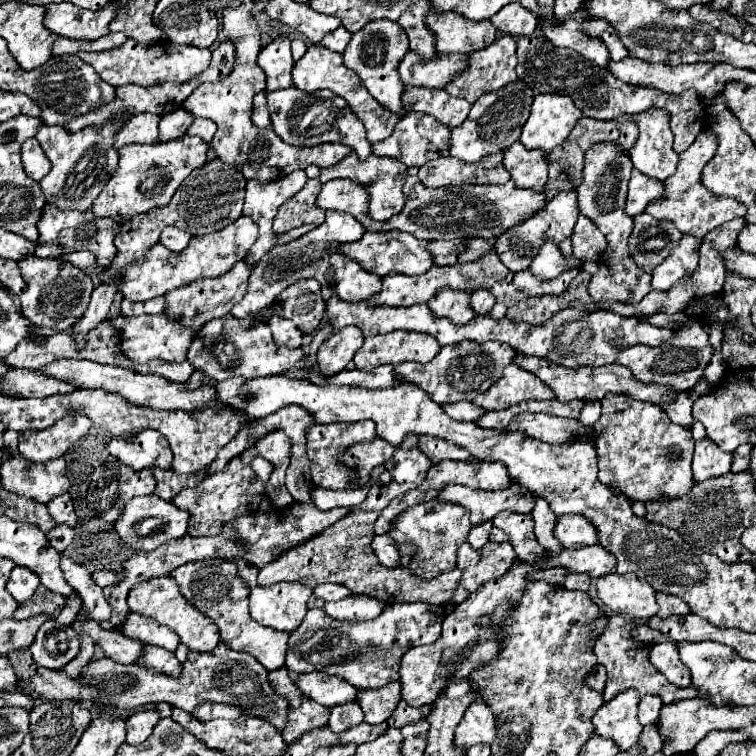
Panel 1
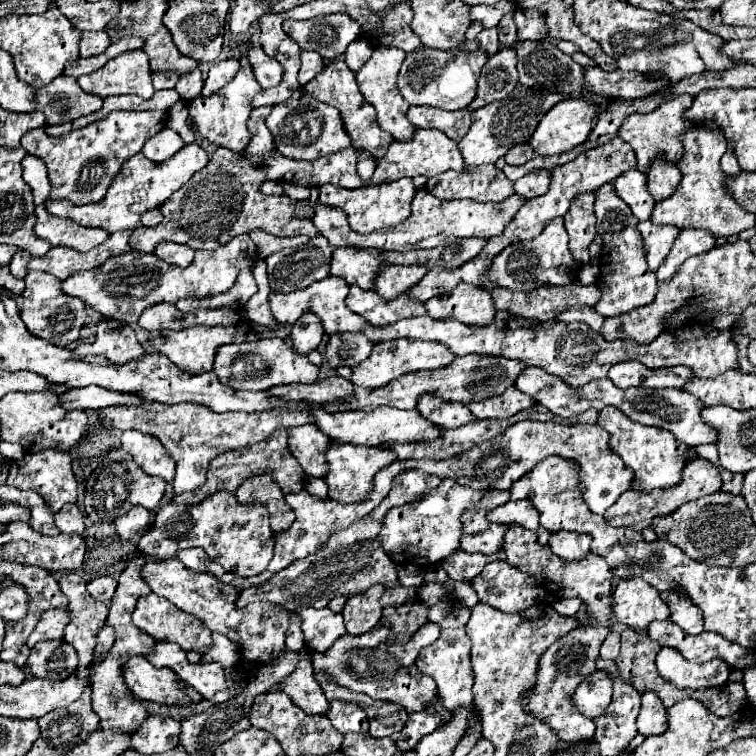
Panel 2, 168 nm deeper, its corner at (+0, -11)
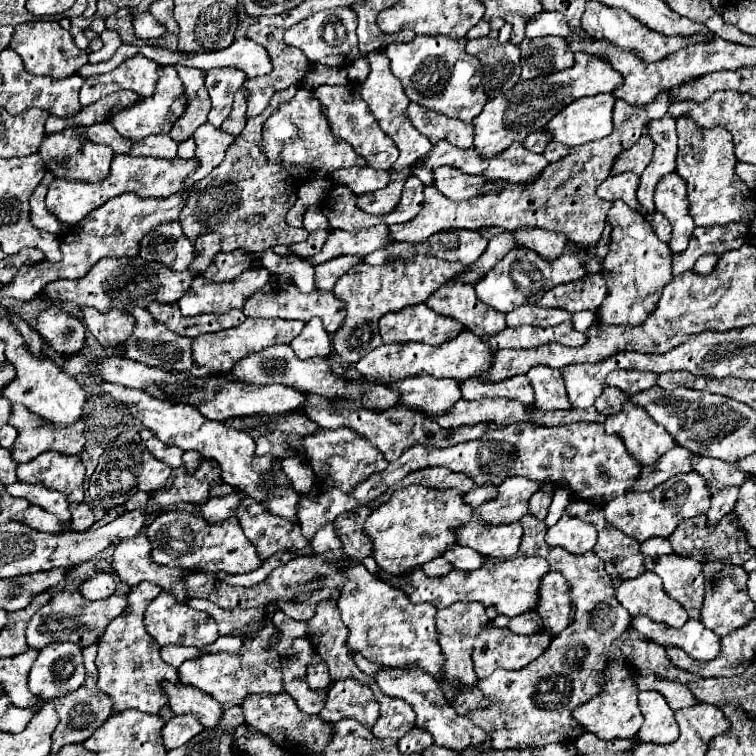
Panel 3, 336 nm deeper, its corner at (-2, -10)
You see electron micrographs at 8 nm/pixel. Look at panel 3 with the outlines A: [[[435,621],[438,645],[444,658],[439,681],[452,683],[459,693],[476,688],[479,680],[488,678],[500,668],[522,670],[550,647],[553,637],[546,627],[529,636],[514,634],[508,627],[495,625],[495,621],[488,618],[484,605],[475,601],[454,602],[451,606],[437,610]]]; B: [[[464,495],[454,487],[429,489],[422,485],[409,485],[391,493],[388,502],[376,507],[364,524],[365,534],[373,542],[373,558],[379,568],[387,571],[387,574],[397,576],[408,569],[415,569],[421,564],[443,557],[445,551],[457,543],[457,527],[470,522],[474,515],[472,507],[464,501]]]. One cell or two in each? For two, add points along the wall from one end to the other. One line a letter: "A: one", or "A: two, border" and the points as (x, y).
A: two, border (489, 619), (476, 634), (472, 645), (471, 658), (473, 670), (479, 679)
B: one

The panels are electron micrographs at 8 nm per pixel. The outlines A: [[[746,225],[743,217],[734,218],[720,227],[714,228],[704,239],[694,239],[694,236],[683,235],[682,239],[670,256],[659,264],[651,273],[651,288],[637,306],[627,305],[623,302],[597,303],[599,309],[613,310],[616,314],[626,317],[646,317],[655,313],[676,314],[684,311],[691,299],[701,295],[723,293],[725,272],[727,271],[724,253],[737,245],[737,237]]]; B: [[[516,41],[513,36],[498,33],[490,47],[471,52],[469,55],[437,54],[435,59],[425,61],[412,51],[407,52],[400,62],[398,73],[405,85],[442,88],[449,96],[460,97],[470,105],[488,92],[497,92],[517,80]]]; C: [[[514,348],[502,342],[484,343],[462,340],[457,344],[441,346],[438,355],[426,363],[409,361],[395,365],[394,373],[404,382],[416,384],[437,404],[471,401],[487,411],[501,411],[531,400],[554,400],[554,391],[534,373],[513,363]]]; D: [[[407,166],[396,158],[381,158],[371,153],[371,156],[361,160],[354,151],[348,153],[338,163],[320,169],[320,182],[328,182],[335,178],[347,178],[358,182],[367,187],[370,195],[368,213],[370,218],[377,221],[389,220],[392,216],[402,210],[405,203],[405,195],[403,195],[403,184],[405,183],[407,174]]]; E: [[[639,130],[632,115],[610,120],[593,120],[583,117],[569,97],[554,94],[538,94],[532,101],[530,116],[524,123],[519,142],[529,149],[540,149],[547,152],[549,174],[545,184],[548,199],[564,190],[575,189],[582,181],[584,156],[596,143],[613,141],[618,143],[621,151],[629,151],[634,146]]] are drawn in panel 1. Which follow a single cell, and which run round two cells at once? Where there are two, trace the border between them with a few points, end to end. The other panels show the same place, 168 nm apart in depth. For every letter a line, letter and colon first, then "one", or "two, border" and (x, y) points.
A: two, border (701, 239), (698, 248), (698, 261), (694, 271), (679, 280), (667, 293), (652, 289)
B: two, border (467, 55), (466, 63), (445, 83), (443, 88)
C: two, border (512, 363), (509, 363), (502, 370), (502, 374), (485, 391), (480, 392), (471, 401)
D: one
E: two, border (582, 117), (573, 125), (564, 141), (547, 152)

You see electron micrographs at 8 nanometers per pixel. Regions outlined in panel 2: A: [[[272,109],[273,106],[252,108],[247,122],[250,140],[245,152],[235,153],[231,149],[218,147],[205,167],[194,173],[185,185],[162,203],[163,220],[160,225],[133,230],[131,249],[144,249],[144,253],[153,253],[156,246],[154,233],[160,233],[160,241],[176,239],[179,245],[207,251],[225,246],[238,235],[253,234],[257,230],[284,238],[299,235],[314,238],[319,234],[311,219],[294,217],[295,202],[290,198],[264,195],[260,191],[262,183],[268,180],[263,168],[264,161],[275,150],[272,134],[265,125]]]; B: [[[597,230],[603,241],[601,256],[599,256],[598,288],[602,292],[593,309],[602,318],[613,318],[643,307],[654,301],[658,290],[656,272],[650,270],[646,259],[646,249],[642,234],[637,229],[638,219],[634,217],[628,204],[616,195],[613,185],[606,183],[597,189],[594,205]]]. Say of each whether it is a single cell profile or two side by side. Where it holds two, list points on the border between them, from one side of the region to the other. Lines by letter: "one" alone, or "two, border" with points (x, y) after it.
A: one
B: one

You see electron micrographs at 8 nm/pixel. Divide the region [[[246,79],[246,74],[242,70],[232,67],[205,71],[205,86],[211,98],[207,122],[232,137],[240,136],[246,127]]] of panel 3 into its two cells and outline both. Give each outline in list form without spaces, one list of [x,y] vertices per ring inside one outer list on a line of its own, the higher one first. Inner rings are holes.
[[[214,68],[205,71],[205,86],[211,98],[211,110],[207,122],[219,128],[228,117],[235,92],[246,82],[246,74],[237,68]]]
[[[244,85],[235,92],[230,114],[220,125],[220,130],[227,132],[232,137],[240,136],[247,122],[247,101],[245,101]]]

